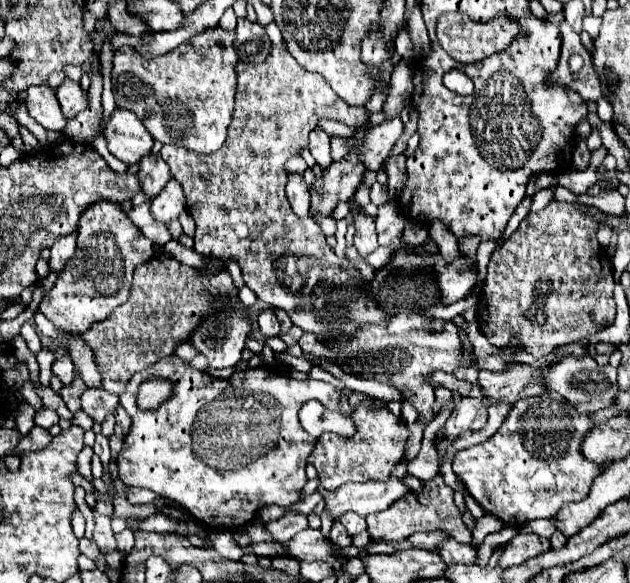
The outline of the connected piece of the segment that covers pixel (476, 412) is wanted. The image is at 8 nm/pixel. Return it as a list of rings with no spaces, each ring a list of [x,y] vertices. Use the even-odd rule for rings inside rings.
[[[466,396],[460,398],[444,424],[444,436],[436,442],[438,452],[446,454],[462,432],[482,430],[486,422],[488,422],[488,412],[486,412],[486,404],[480,398],[466,398]]]

